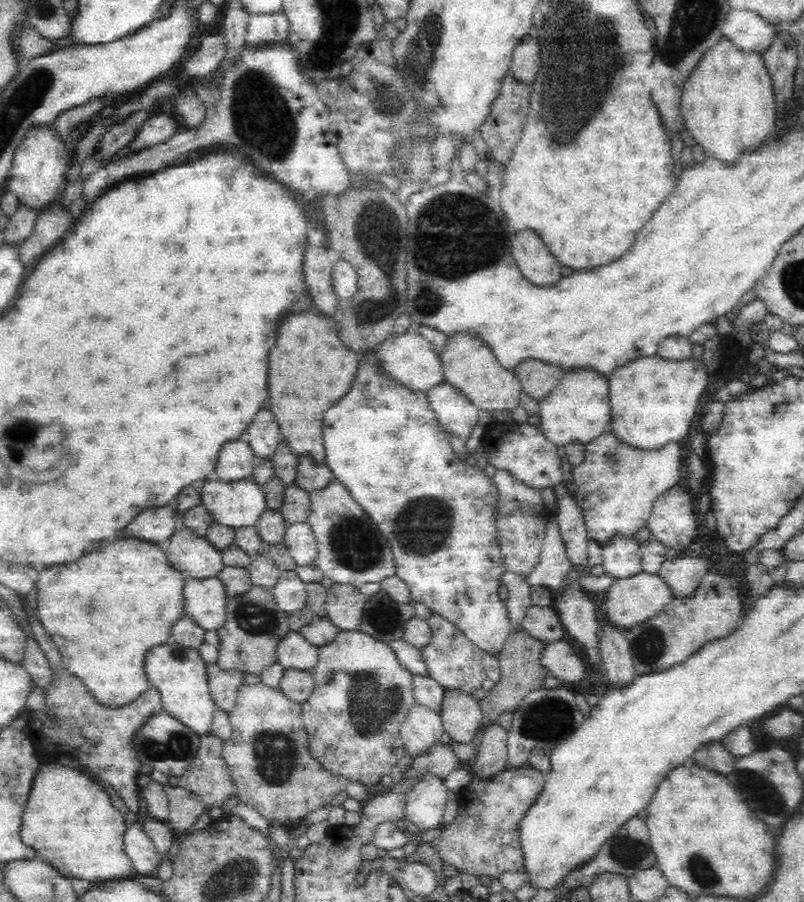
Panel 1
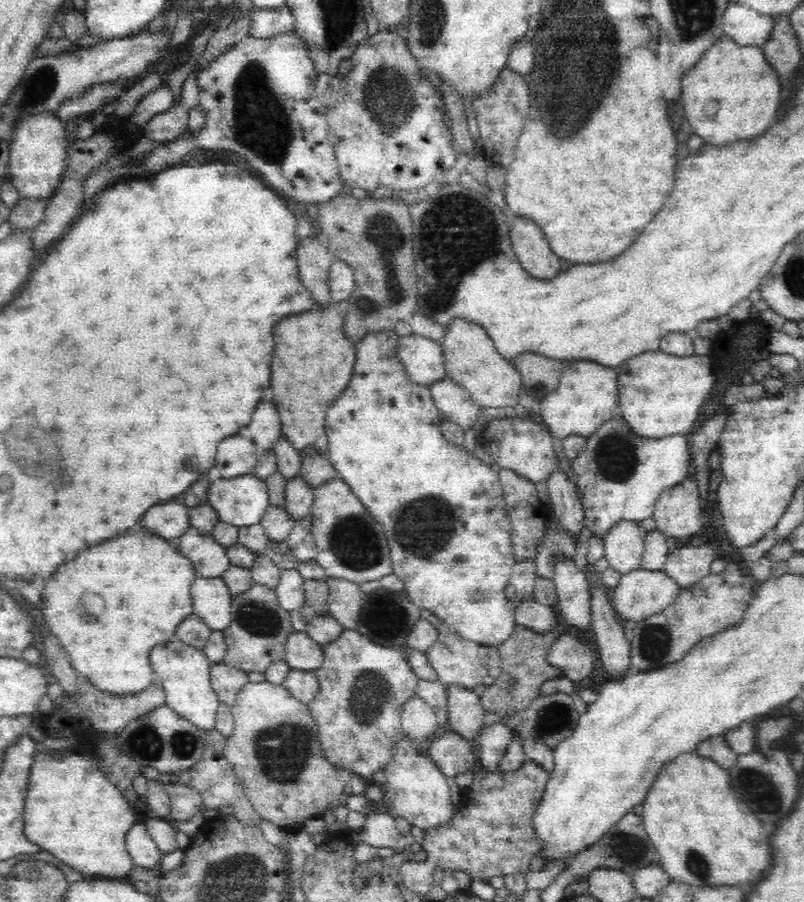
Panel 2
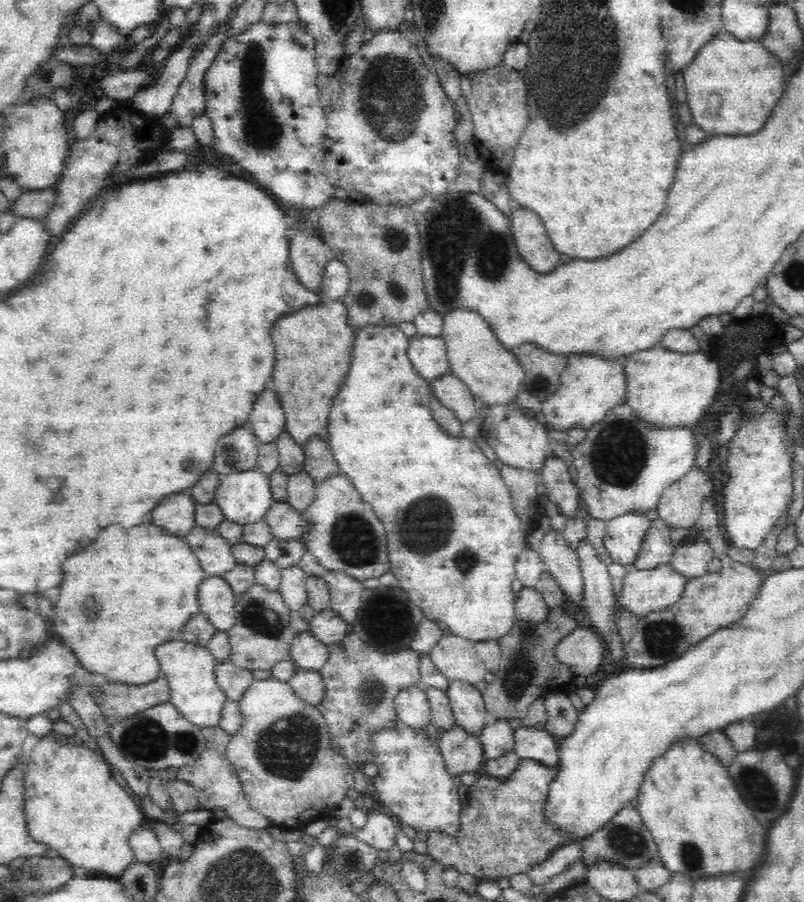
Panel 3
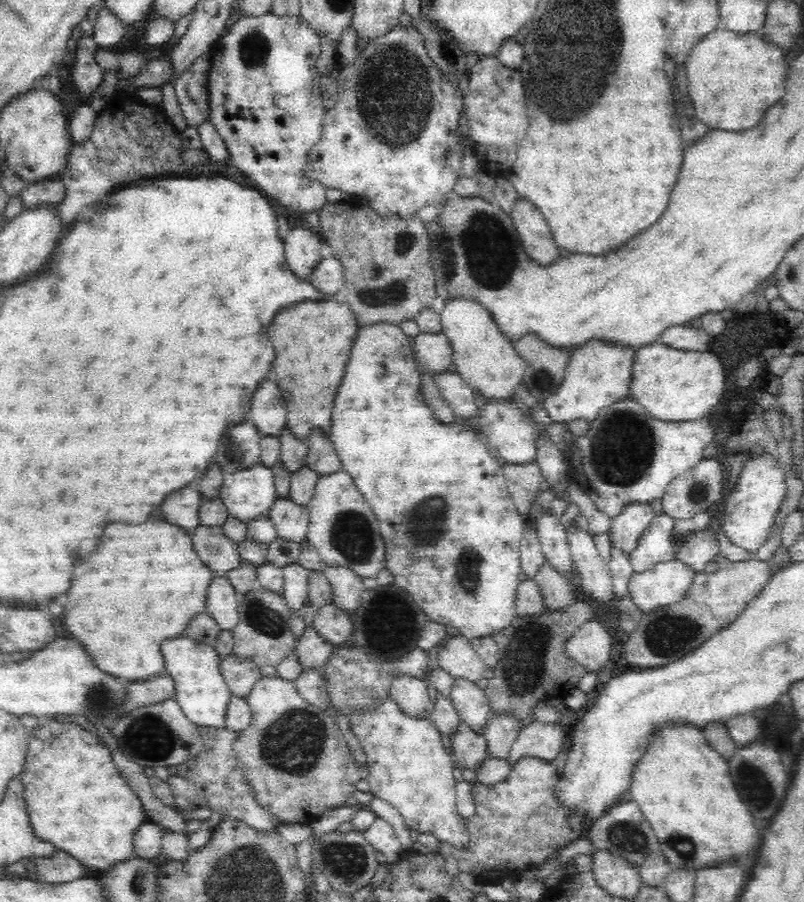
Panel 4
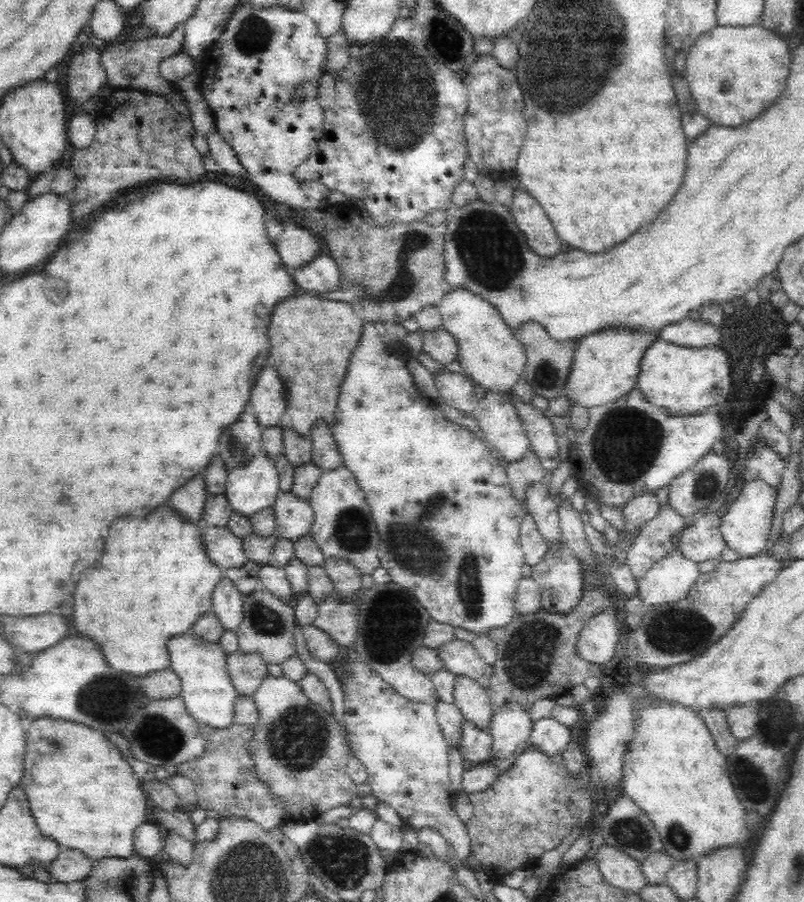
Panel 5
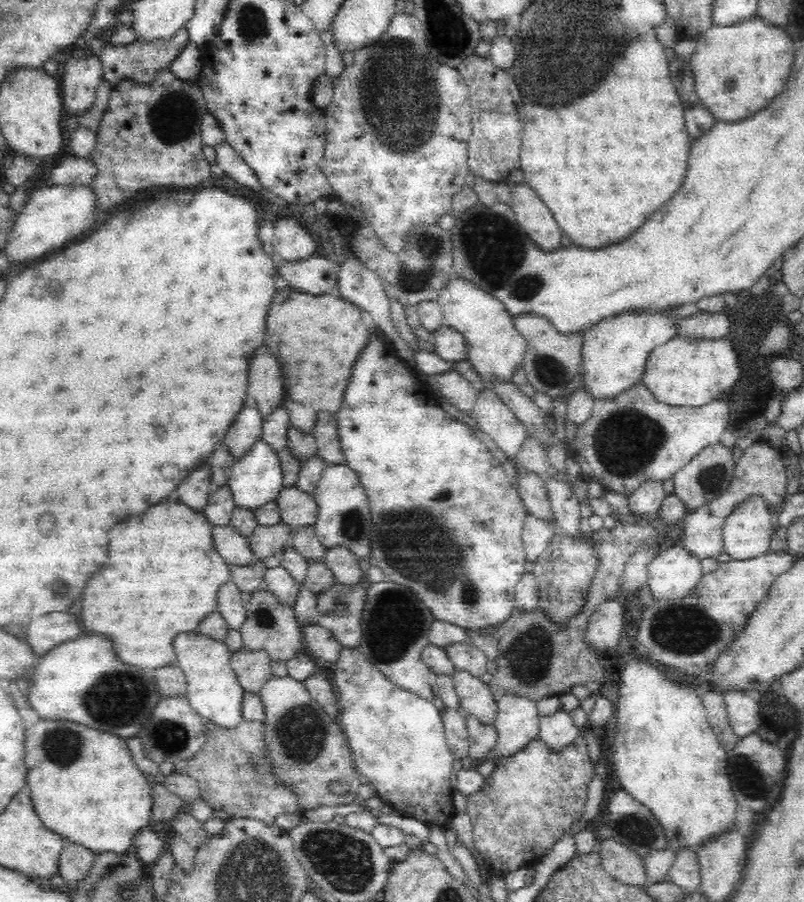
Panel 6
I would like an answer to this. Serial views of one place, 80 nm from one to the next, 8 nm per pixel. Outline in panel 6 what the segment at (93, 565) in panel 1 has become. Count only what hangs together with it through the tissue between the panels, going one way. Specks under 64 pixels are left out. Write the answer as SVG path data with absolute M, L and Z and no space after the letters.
M174 494L164 499L162 504L149 508L150 512L144 512L142 516L134 516L134 518L126 518L126 528L118 528L118 536L114 536L112 528L110 528L110 540L108 540L108 558L106 562L88 576L82 594L80 594L80 614L78 614L78 626L83 634L102 635L110 643L110 654L114 657L114 663L118 663L120 668L128 667L136 671L153 670L160 667L167 667L174 662L174 651L170 646L170 642L174 636L193 632L196 624L214 611L216 602L216 592L218 588L228 579L228 565L222 563L222 559L218 559L218 555L214 555L214 551L210 548L210 529L213 525L205 520L202 513L197 514L184 507L184 505L174 500Z

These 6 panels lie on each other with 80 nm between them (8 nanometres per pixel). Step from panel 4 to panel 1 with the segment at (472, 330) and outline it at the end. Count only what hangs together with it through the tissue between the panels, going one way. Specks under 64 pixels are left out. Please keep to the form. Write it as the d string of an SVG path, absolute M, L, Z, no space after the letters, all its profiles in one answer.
M468 335L450 339L440 359L445 382L462 393L478 411L496 414L517 407L518 396L521 393L520 381L513 372L502 369L498 359L490 353L488 347L480 343L480 340Z

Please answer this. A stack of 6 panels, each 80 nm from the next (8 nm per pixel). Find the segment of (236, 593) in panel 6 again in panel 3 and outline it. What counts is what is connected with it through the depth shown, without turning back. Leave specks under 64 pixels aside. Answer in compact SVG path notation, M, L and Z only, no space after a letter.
M222 576L204 577L198 580L196 607L215 630L225 631L234 624L234 600L236 595Z

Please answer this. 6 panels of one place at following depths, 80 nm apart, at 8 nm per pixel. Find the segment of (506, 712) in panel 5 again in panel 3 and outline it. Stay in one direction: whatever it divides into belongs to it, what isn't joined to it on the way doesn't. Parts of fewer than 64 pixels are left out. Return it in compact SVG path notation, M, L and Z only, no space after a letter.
M498 718L491 726L485 725L477 737L482 749L482 762L494 760L506 754L515 745L513 739L514 729L506 720Z

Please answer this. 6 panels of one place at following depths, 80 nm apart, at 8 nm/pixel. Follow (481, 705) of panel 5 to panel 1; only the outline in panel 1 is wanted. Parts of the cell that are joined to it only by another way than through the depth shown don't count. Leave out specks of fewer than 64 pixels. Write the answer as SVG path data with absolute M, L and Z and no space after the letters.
M445 689L437 713L444 731L456 743L470 743L481 725L479 701L456 689Z

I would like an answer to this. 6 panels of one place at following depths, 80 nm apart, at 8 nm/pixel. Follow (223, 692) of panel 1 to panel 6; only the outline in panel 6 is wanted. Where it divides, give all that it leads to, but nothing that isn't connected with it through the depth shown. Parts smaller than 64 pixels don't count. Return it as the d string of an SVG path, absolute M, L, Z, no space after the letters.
M242 648L228 656L228 665L242 692L256 694L271 675L268 655L264 651L246 651Z

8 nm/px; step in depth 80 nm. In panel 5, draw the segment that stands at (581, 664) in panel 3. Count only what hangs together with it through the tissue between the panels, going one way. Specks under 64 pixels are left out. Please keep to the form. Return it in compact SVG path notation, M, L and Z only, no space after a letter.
M608 608L588 619L576 632L572 653L594 666L609 662L615 653L618 634L615 611Z

